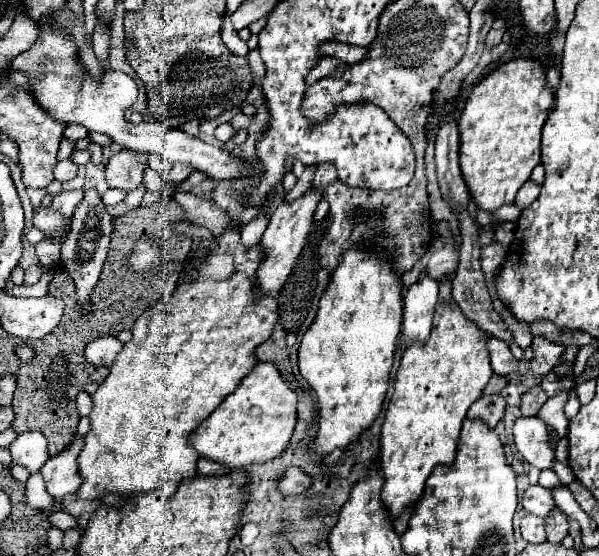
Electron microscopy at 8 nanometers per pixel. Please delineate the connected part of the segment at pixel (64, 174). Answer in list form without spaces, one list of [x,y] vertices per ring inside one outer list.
[[[63,159],[55,165],[55,179],[59,179],[61,183],[73,179],[77,175],[77,165],[71,159]]]

